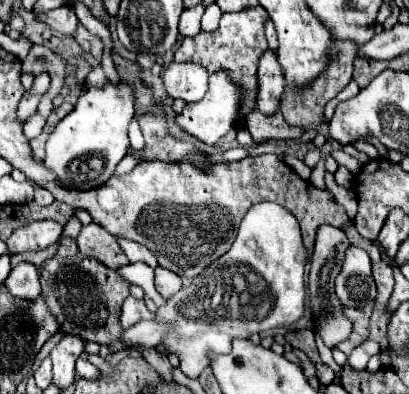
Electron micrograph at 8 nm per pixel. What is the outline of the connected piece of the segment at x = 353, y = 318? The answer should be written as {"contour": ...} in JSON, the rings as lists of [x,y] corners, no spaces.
{"contour":[[[372,300],[365,303],[361,309],[343,309],[343,315],[353,323],[353,331],[343,343],[335,345],[337,349],[341,349],[343,353],[351,353],[351,349],[355,349],[359,343],[363,343],[367,339],[369,321],[374,305],[375,301]]]}

